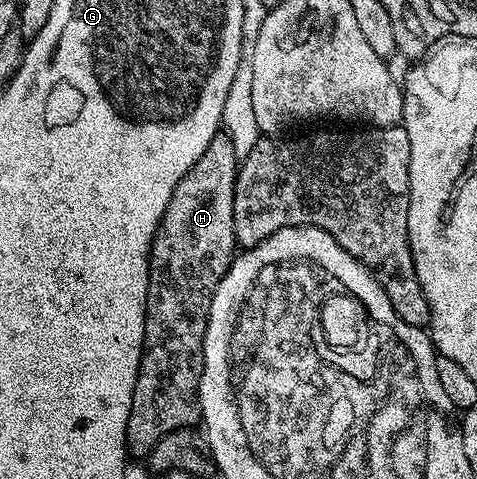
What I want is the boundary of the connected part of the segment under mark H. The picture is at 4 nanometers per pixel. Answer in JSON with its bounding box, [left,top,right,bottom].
[126,133,238,457]

